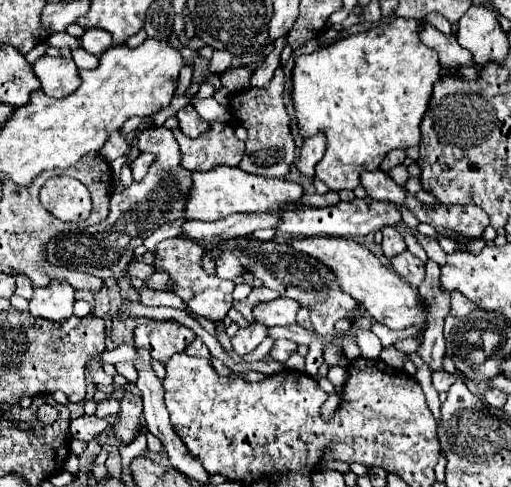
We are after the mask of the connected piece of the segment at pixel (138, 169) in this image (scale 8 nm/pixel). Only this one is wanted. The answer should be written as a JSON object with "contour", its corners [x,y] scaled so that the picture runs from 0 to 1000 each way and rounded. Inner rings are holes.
{"contour":[[[274,314],[274,318],[258,331],[262,372],[274,372],[274,368],[286,359],[286,351],[290,351],[290,343],[294,343],[297,331],[301,331],[301,318],[294,318],[294,314]]]}

